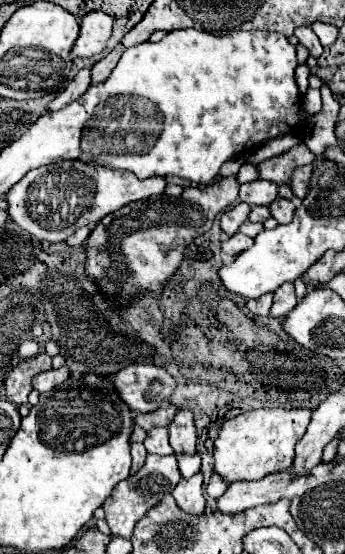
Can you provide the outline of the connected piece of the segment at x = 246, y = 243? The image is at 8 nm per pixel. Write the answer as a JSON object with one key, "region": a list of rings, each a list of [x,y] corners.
{"region":[[[236,233],[236,235],[232,235],[228,241],[224,241],[222,243],[222,249],[228,253],[228,255],[238,255],[240,251],[244,251],[244,249],[248,249],[250,245],[252,245],[254,241],[250,239],[250,237],[246,237],[244,233]]]}

